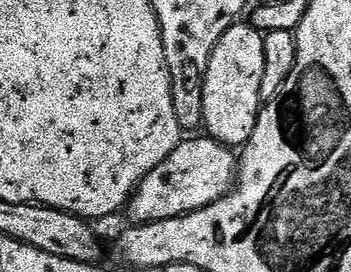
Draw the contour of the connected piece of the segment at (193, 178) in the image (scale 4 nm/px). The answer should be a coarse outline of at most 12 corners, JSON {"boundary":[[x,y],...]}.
{"boundary":[[180,141],[131,196],[131,222],[197,212],[230,194],[237,154]]}

